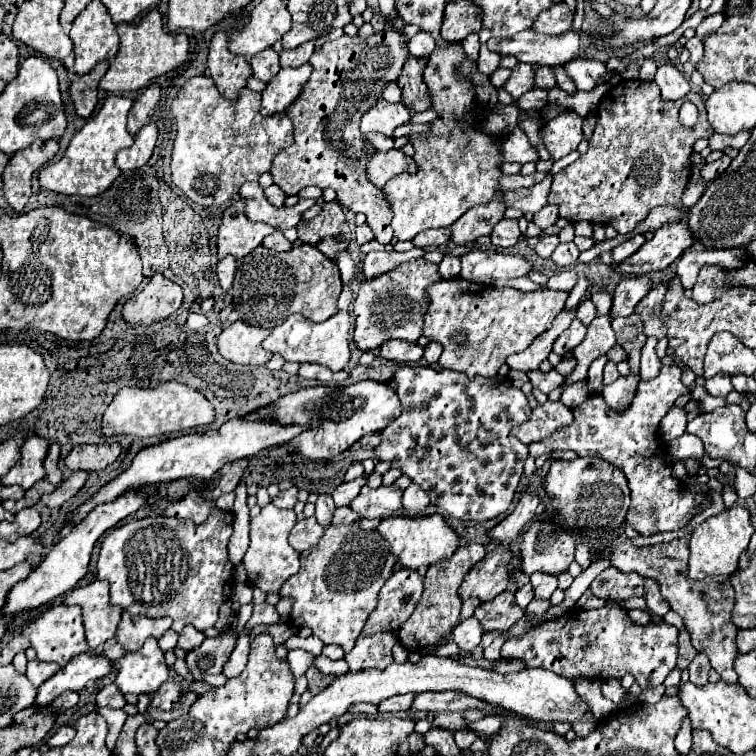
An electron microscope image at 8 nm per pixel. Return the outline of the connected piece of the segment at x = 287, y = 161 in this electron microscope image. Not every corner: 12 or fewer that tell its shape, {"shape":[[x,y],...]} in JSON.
{"shape":[[342,35],[284,111],[270,169],[286,195],[336,189],[376,241],[392,211],[364,167],[360,117],[400,77],[406,37]]}

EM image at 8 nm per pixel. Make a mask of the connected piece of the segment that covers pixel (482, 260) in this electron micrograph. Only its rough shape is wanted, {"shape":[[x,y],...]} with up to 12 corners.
{"shape":[[474,249],[460,257],[460,277],[488,285],[526,275],[520,255]]}

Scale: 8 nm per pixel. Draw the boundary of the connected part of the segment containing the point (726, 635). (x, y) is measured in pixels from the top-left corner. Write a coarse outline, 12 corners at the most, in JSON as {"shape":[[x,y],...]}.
{"shape":[[688,537],[650,547],[618,543],[624,573],[660,583],[696,651],[724,683],[738,629],[730,577],[688,579]]}

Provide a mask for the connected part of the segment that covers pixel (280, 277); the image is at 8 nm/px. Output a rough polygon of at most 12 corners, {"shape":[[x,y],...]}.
{"shape":[[312,245],[238,261],[240,319],[338,313],[338,265]]}

